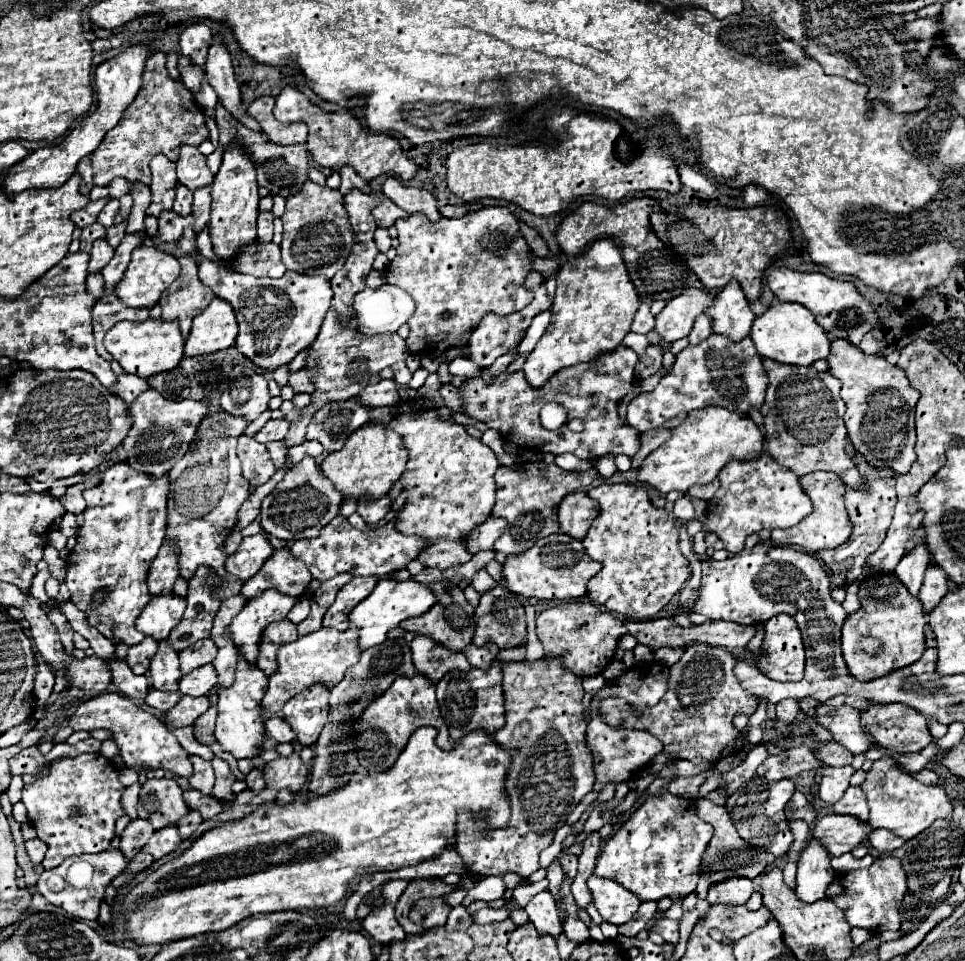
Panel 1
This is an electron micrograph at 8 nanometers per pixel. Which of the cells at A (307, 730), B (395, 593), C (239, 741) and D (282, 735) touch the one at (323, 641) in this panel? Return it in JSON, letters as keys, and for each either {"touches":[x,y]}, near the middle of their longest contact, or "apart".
{"A":{"touches":[301,691]},"B":{"touches":[357,636]},"C":{"touches":[262,697]},"D":{"touches":[272,716]}}

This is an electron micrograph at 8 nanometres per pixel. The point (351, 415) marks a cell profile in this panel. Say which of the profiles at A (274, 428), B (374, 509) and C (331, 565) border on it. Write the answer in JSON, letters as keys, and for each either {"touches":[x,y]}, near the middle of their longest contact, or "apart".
{"A":"apart","B":"apart","C":"apart"}

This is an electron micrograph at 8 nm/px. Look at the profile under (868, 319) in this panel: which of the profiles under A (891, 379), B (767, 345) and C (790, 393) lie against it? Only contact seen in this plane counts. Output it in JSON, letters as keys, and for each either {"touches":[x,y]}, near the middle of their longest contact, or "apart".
{"A":{"touches":[848,340]},"B":{"touches":[807,309]},"C":"apart"}

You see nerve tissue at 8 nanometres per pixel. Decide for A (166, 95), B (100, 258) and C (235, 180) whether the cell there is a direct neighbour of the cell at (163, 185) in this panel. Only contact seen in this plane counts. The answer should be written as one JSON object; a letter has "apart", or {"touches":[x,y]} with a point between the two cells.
{"A":{"touches":[152,159]},"B":"apart","C":"apart"}

